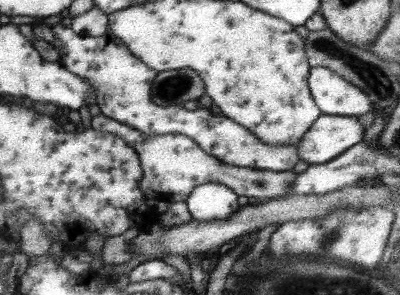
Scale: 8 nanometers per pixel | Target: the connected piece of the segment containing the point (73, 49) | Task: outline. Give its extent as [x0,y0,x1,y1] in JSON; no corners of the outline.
[51,25,299,172]

